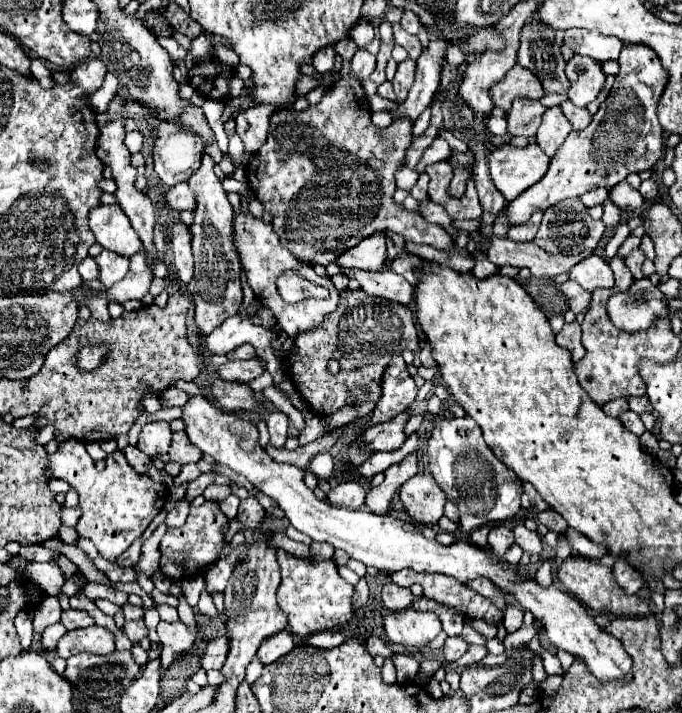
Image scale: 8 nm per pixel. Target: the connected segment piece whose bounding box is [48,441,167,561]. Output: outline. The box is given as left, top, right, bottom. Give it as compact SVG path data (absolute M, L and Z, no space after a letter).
M66 441L58 447L56 453L48 455L50 471L54 471L54 479L68 481L80 495L82 517L78 521L78 535L94 541L100 555L108 561L114 561L122 555L150 525L150 521L160 513L167 501L166 487L148 475L136 473L122 451L108 455L106 469L98 471L92 463L92 457L86 453L84 443Z

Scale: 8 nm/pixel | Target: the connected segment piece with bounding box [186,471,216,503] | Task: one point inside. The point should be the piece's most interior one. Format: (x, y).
(195, 488)

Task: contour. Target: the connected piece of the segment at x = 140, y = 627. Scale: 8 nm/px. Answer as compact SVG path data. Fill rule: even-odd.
M138 619L138 621L126 621L124 635L126 635L130 641L140 641L142 637L146 637L146 635L148 635L148 629L146 629L144 619Z

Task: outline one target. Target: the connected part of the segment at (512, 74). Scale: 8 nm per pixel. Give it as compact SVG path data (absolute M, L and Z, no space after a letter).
M514 65L506 77L492 87L492 99L496 107L502 107L504 111L510 109L514 97L528 97L528 99L540 99L544 97L542 83L538 77L534 77L532 71Z

